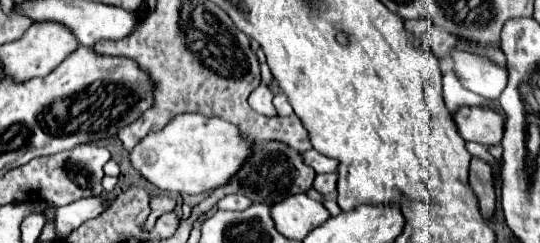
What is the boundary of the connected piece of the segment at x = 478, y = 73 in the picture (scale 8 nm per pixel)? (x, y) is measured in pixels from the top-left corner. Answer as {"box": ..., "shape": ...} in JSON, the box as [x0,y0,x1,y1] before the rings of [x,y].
{"box":[451,51,507,101],"shape":[[[453,51],[451,59],[455,63],[455,73],[465,89],[487,97],[489,101],[499,99],[507,85],[507,71],[497,67],[485,57],[471,55],[465,51]]]}

